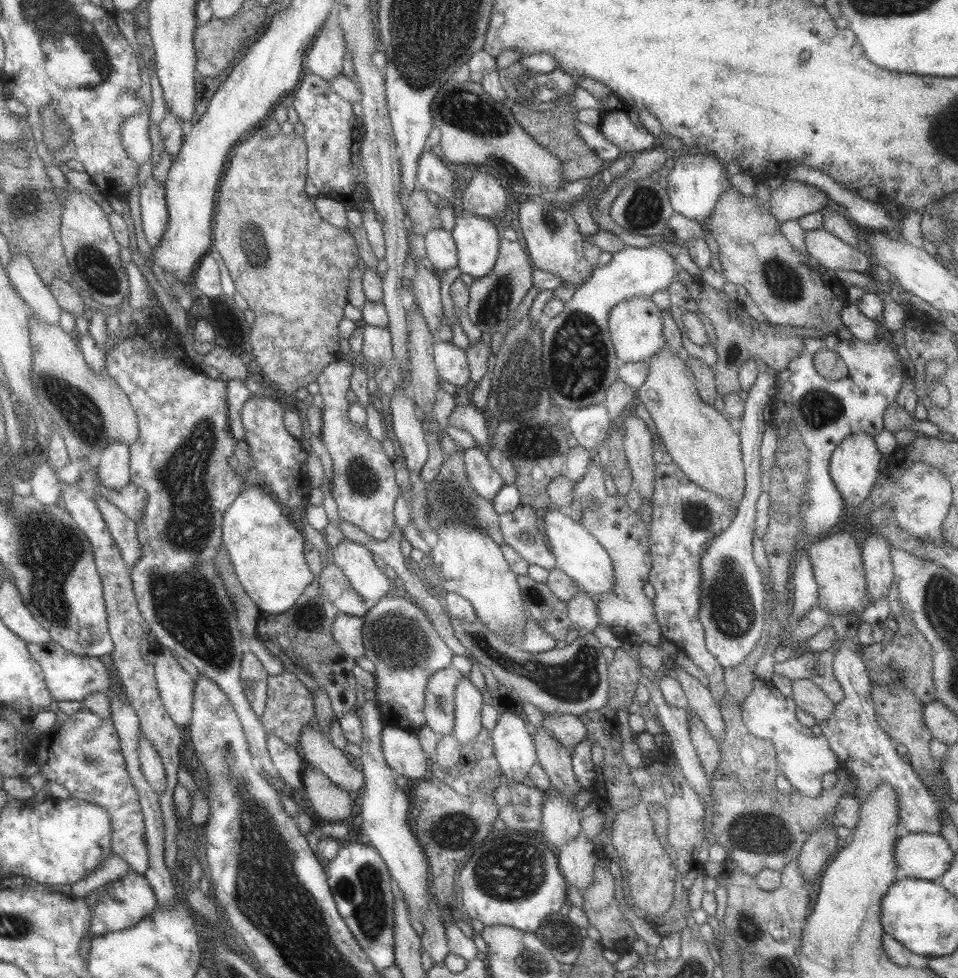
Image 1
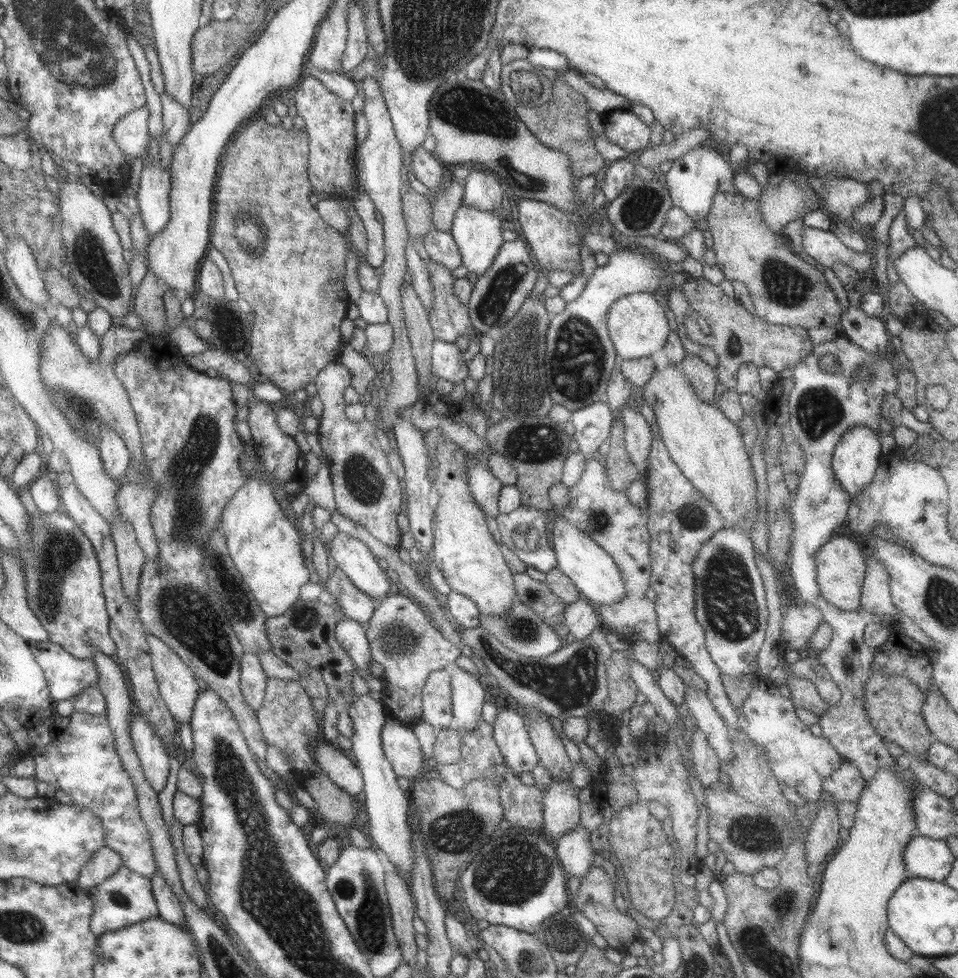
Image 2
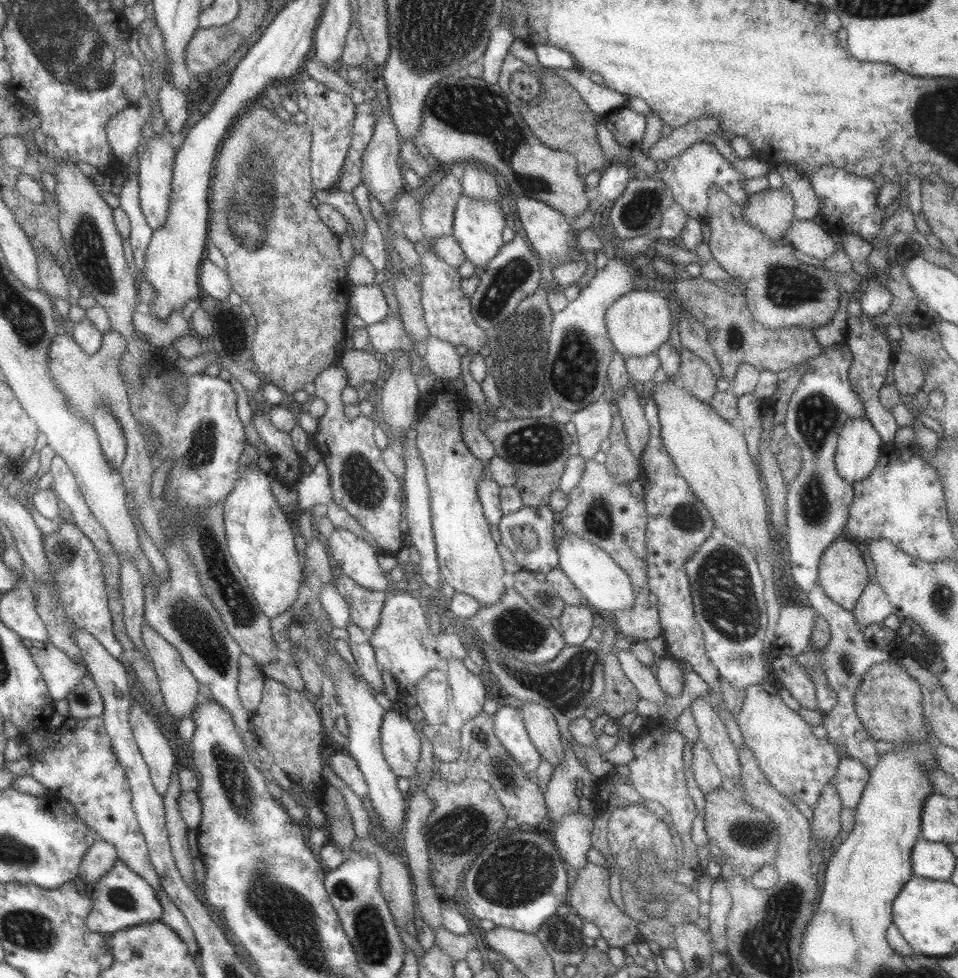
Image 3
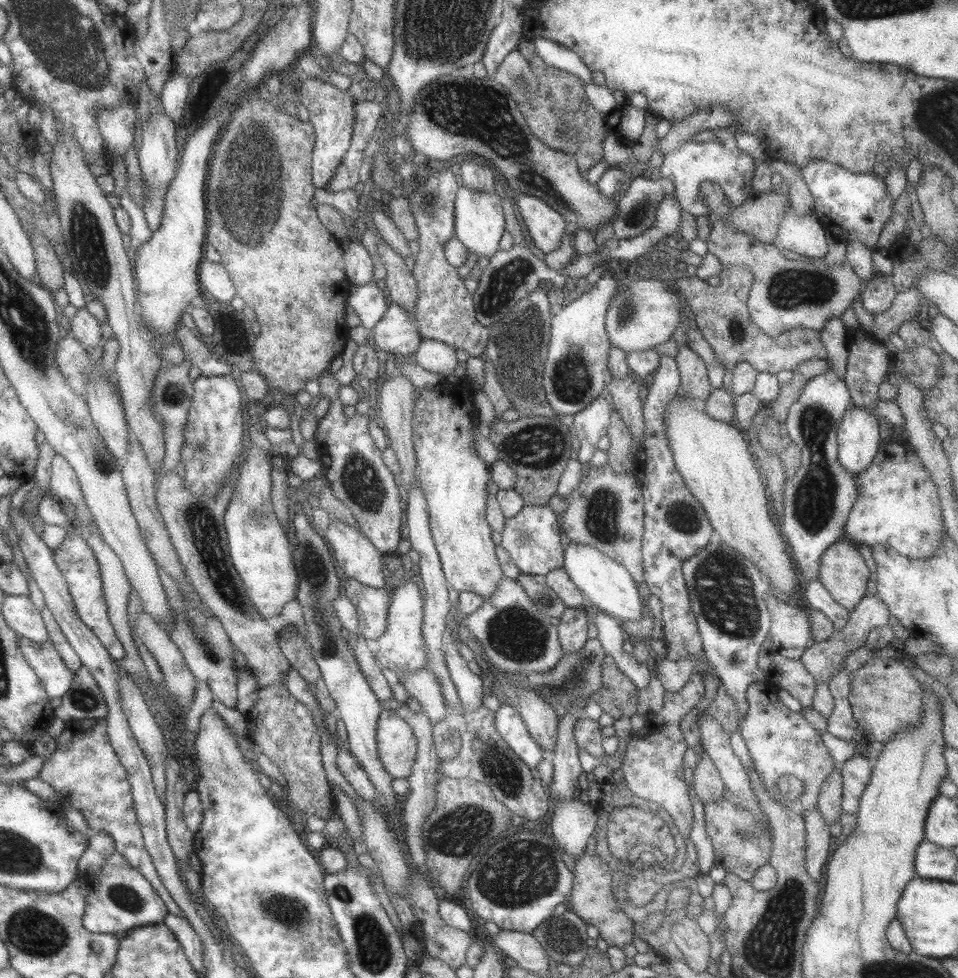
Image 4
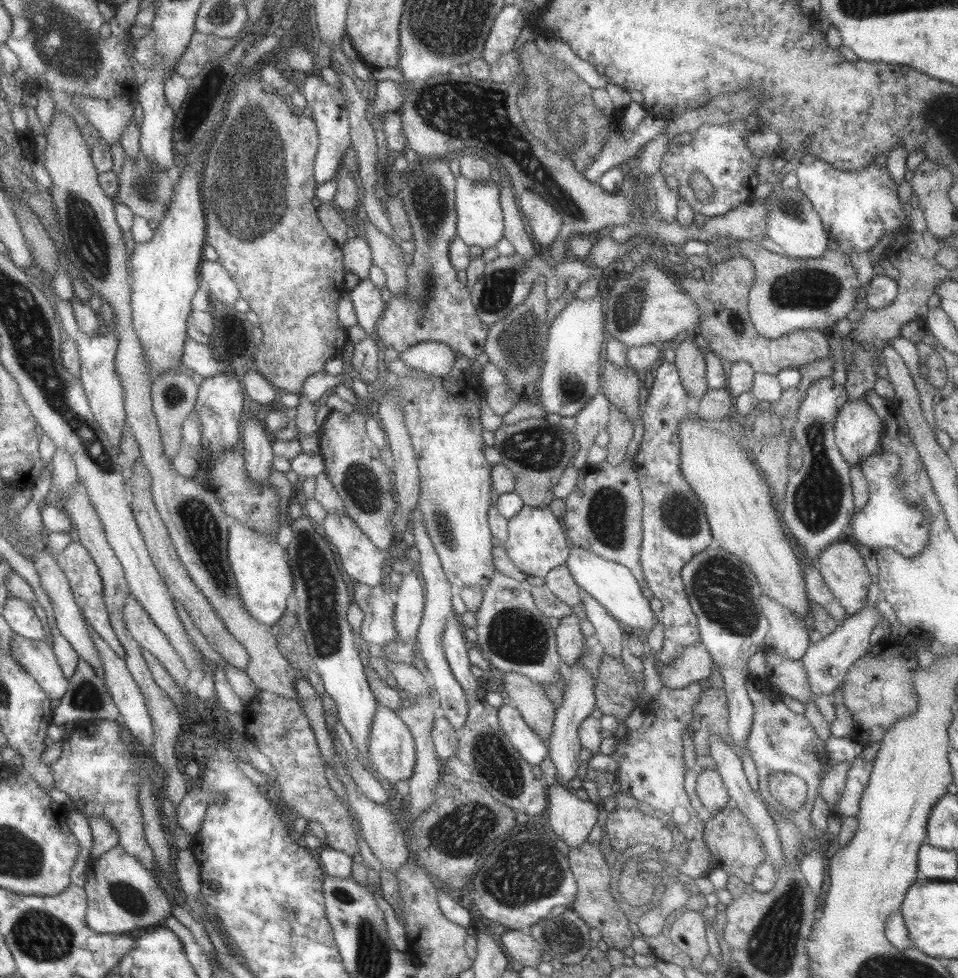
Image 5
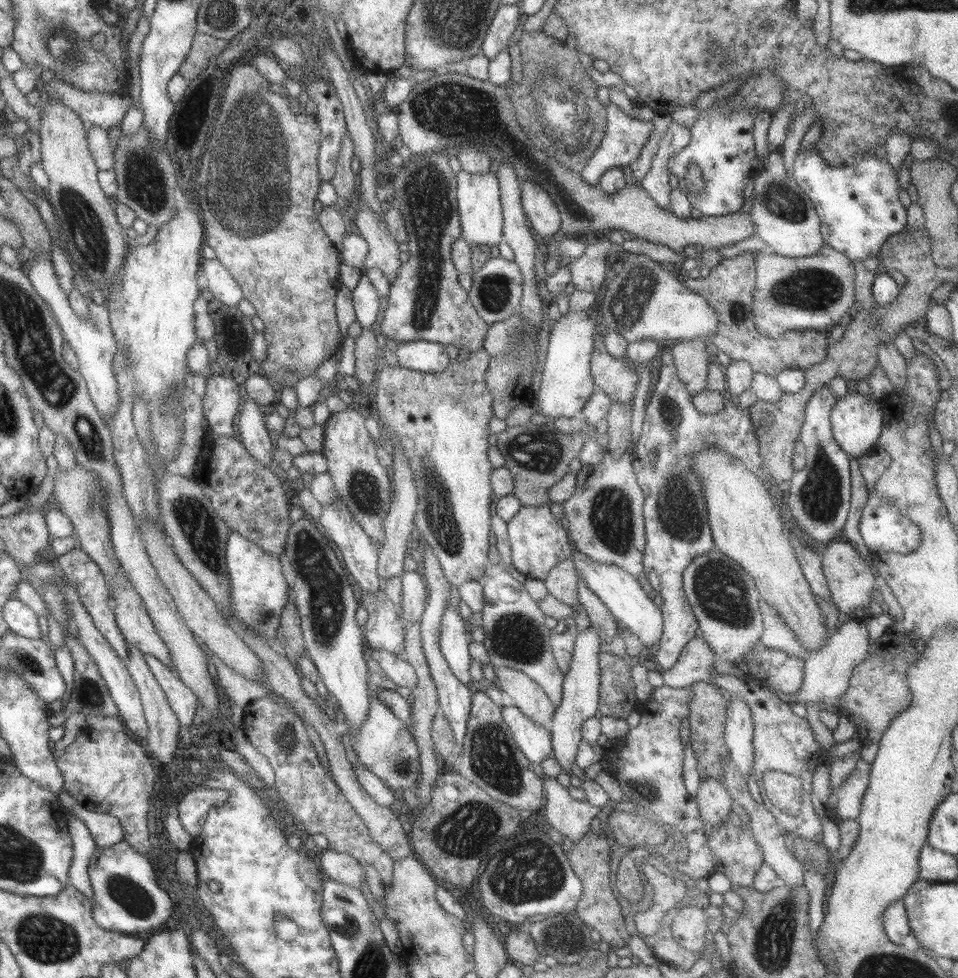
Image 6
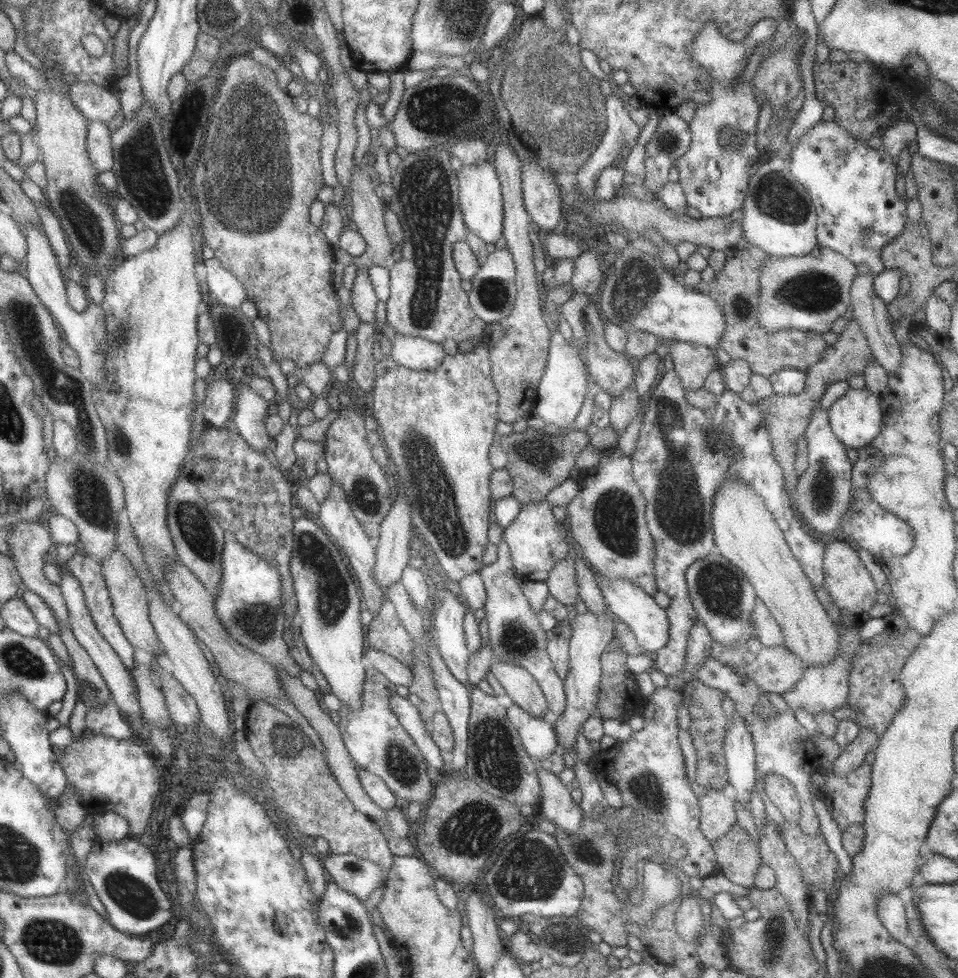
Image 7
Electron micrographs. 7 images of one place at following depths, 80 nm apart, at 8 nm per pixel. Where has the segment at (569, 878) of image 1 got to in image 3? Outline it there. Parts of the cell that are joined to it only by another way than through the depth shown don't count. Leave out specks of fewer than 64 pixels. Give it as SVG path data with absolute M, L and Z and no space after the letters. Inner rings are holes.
M582 810L566 814L563 820L553 825L553 842L563 862L571 868L580 868L589 850L590 834L595 819L581 815Z

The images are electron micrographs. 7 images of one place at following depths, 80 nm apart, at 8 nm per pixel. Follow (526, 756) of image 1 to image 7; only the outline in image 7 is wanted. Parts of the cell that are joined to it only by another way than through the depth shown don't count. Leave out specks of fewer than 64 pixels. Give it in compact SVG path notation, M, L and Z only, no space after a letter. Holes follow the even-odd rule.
M517 706L506 708L506 715L519 735L524 751L532 759L541 761L558 751L552 719L545 716L531 716Z

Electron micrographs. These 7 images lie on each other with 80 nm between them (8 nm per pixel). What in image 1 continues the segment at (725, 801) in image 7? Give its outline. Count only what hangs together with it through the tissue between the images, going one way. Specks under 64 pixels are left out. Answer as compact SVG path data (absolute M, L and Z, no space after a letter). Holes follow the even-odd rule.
M687 708L688 713L688 732L691 744L699 757L701 766L705 771L706 777L711 780L711 773L716 769L720 759L719 743L711 738L703 722L699 720L693 709Z

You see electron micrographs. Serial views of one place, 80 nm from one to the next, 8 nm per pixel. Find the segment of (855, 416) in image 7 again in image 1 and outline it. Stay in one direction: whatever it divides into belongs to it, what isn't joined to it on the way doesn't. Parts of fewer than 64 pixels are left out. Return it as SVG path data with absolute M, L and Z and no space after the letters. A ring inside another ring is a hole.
M854 432L846 436L831 453L829 459L829 476L843 499L848 510L859 506L869 496L877 480L879 460L883 455L875 448L873 437L864 432Z

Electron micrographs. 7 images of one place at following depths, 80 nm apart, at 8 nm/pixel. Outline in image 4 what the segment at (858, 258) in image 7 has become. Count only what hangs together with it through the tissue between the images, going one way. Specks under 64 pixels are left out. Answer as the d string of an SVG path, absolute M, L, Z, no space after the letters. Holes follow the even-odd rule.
M813 160L799 170L803 182L814 198L812 213L824 229L836 236L839 242L861 242L867 248L875 248L883 225L892 211L891 199L887 195L886 182L873 172L854 174L836 164Z

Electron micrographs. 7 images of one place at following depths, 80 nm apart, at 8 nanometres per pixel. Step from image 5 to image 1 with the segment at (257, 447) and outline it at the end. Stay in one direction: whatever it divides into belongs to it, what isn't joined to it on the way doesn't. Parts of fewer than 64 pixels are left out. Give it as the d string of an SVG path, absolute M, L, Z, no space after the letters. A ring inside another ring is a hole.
M249 487L242 489L226 508L222 518L222 546L226 548L229 560L235 570L241 587L253 600L260 611L278 616L293 607L302 593L306 593L309 585L314 585L313 574L309 571L303 557L303 536L291 525L284 507L268 490Z

